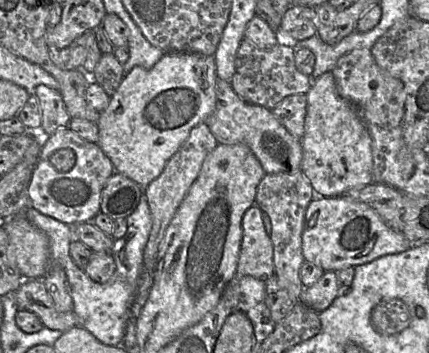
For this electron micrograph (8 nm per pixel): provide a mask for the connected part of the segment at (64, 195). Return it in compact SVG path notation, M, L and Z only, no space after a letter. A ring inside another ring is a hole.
M68 126L60 127L42 138L39 161L33 169L28 186L29 205L69 226L93 222L94 217L100 213L102 189L114 172L112 162L97 143L86 141ZM60 149L71 149L75 153L76 162L69 171L60 172L50 162L53 153Z

